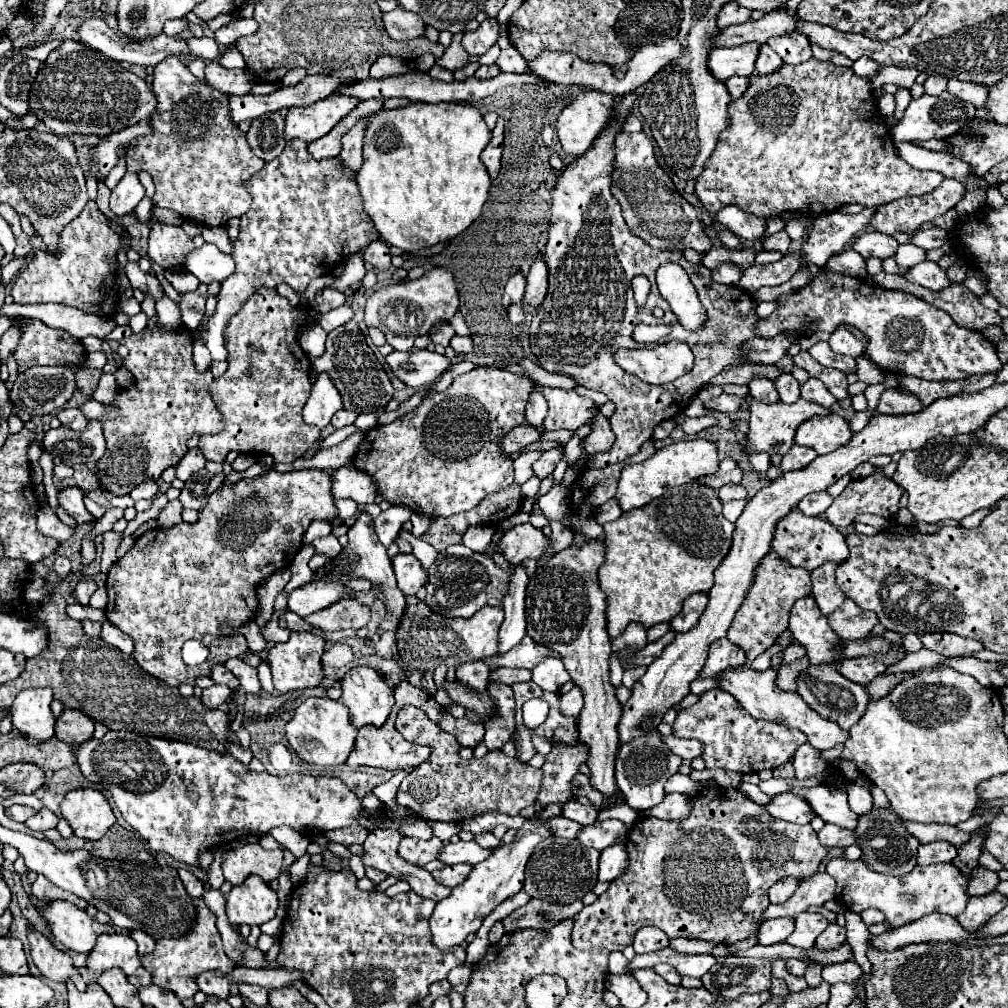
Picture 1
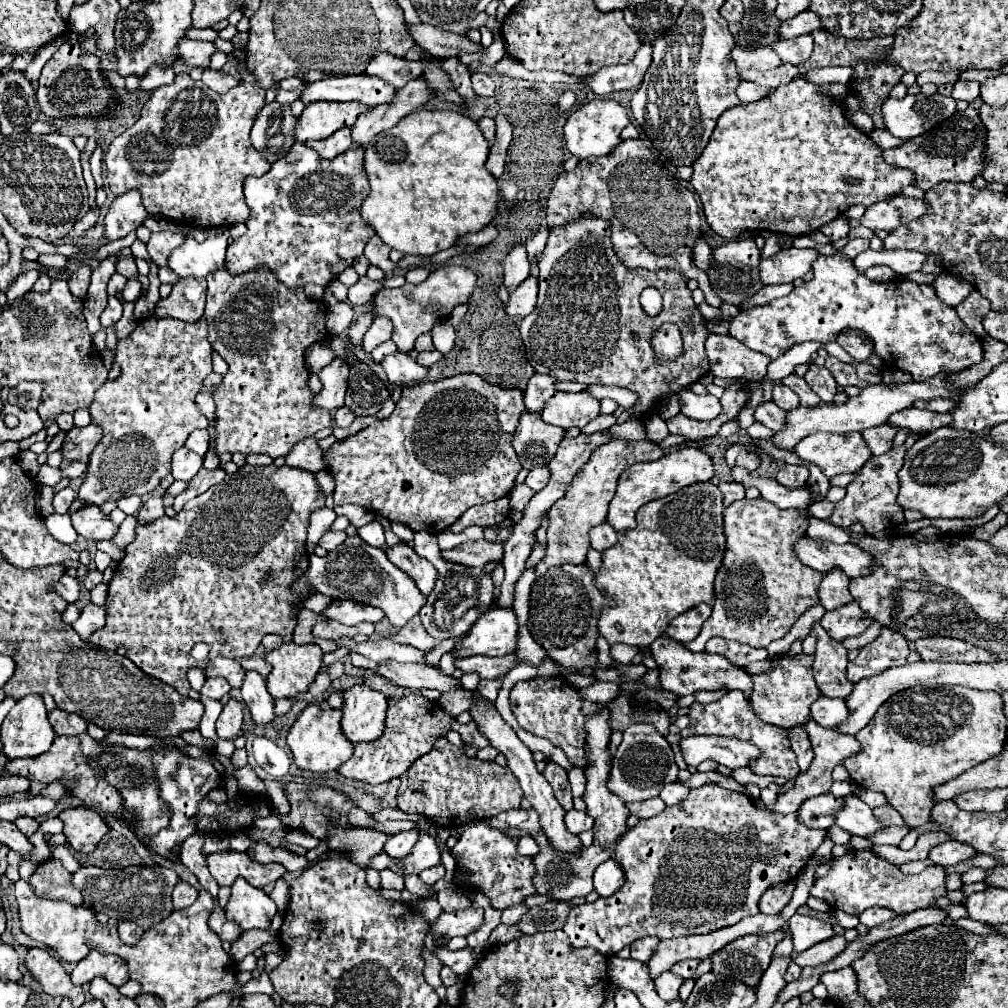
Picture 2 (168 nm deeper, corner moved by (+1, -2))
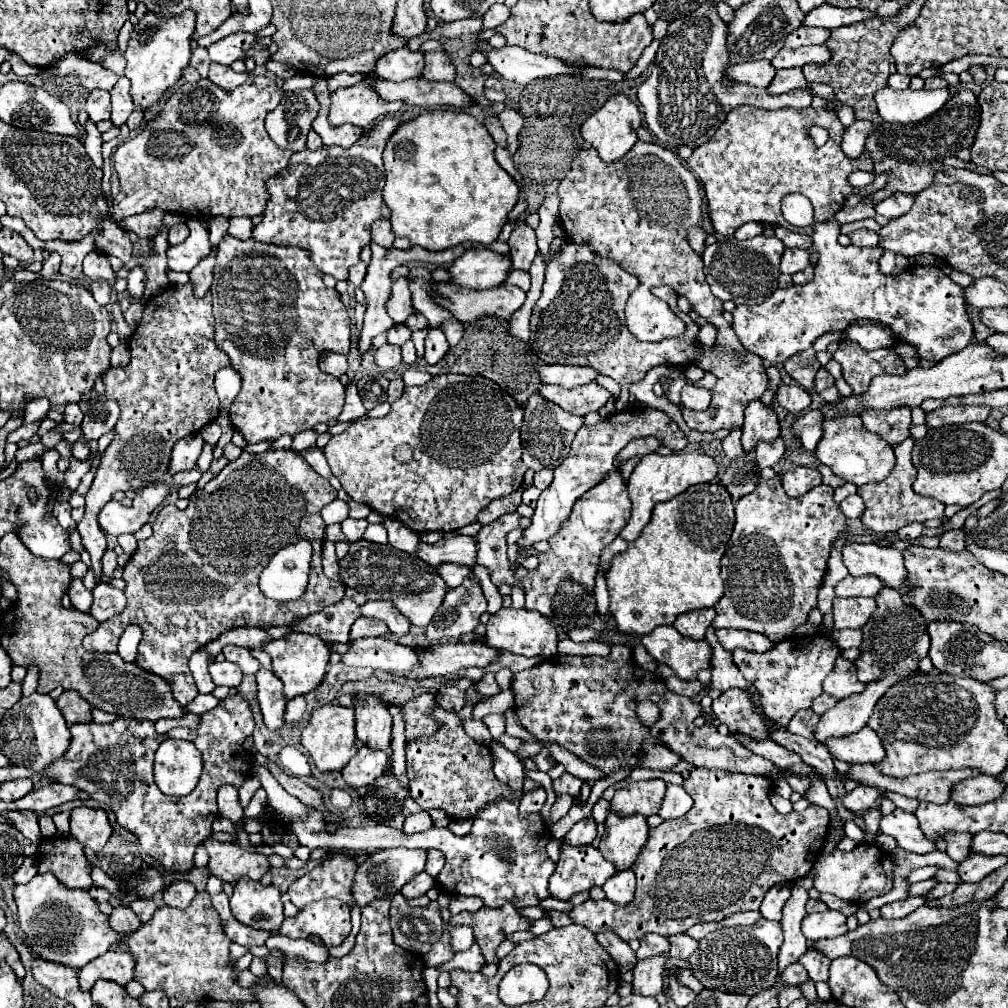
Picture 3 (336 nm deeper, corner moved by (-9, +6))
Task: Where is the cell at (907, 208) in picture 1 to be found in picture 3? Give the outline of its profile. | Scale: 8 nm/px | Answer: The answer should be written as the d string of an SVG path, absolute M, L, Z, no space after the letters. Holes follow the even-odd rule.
M893 193L889 195L887 199L879 201L875 205L875 211L887 219L897 219L905 213L909 213L909 209L913 207L915 203L915 195L909 195L909 193Z

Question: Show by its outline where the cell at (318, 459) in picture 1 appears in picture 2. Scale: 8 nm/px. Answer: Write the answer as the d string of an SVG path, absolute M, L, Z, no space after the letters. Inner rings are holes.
M307 437L307 441L301 441L291 449L291 453L287 455L287 465L317 473L321 469L327 469L325 463L321 461L323 455L325 455L325 451L319 449L315 437Z

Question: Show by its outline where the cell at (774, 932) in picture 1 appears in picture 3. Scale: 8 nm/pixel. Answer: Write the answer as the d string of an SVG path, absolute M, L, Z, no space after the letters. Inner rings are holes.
M759 921L747 927L727 927L709 933L699 941L699 953L689 959L693 975L709 989L729 989L733 993L757 995L763 989L775 985L777 973L777 953L783 943L783 929L777 921Z

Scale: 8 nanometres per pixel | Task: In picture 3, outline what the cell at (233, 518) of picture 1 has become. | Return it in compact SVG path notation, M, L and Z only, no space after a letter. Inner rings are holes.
M265 451L265 453L259 453L259 455L253 455L253 453L241 453L239 459L231 461L221 473L219 477L211 479L203 489L197 489L191 497L189 497L189 505L187 509L177 509L175 505L163 505L159 509L158 516L153 523L153 535L147 539L147 541L139 541L137 545L137 551L135 555L129 559L129 563L125 565L125 571L123 571L123 579L125 579L125 597L127 597L127 607L123 609L123 613L119 613L117 617L109 619L109 621L103 621L99 623L99 627L89 633L85 639L83 639L83 645L87 647L87 651L109 651L109 653L115 653L117 651L117 641L123 633L123 629L129 625L129 623L137 623L141 629L143 629L143 639L139 643L139 653L137 653L137 665L143 667L143 669L149 669L151 673L155 675L161 675L161 677L167 677L167 681L171 681L171 687L175 689L175 697L179 697L179 701L183 701L183 705L191 703L195 697L197 697L197 685L195 685L195 679L187 667L187 661L189 657L199 649L203 647L205 643L217 639L221 633L229 631L229 629L235 629L235 627L261 627L261 629L267 629L267 627L275 627L275 625L293 625L297 619L303 619L307 617L309 613L317 613L337 601L343 599L343 591L345 587L339 583L339 581L333 581L329 577L325 577L323 573L323 567L321 567L321 547L323 547L323 537L325 537L325 523L319 515L321 507L327 505L329 501L337 499L337 491L331 487L331 483L327 479L323 479L319 473L315 473L315 469L297 453L297 451ZM299 539L307 539L311 545L313 545L313 559L311 559L311 569L309 569L309 585L305 589L305 593L295 599L295 601L287 601L287 603L281 603L281 601L273 601L269 597L265 597L259 589L259 575L261 571L265 569L267 561L283 547L299 541Z

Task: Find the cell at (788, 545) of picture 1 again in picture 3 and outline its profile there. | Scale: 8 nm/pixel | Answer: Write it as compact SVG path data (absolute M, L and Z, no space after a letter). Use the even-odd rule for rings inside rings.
M849 543L843 547L843 565L851 575L875 575L887 587L905 591L905 565L903 555L895 547L877 543Z

